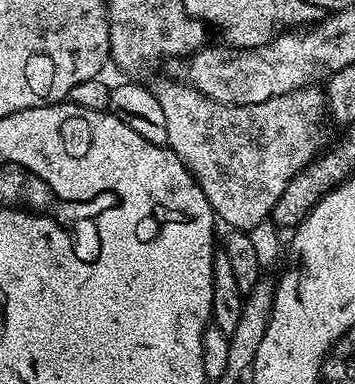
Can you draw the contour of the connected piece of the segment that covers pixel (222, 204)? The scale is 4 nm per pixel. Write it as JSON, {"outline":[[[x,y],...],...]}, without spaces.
{"outline":[[[182,80],[164,83],[157,87],[156,93],[168,124],[166,145],[189,168],[208,204],[212,204],[215,215],[235,230],[249,232],[267,221],[273,215],[276,200],[280,200],[288,180],[319,157],[323,149],[321,122],[322,117],[327,117],[328,107],[325,93],[317,85],[247,106],[217,102]]]}

